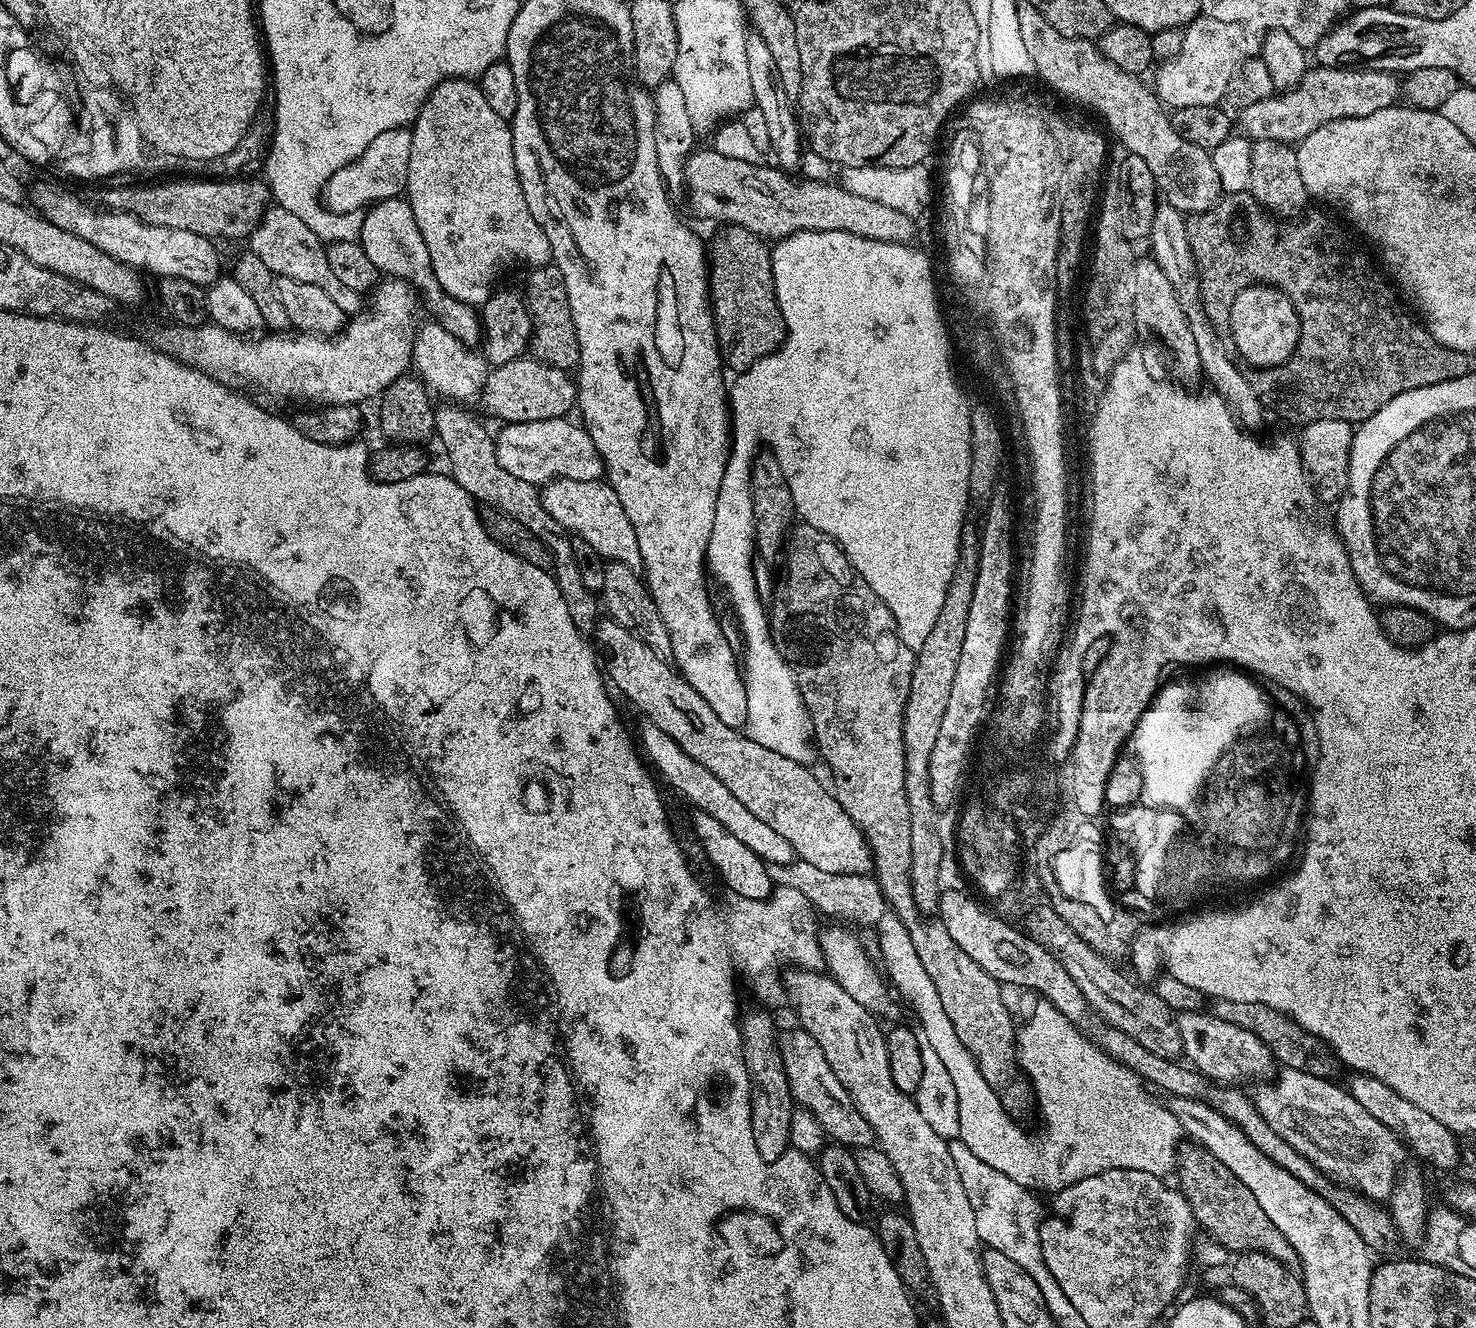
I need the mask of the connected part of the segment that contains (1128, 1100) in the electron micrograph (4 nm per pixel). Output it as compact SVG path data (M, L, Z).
M900 940L900 944L892 944L892 948L888 948L888 952L896 952L896 956L892 956L892 960L896 960L896 979L891 983L894 985L895 991L905 996L906 999L912 1003L912 1008L916 1011L916 1016L920 1019L919 1031L922 1033L922 1039L930 1042L930 1047L938 1053L938 1059L942 1061L942 1066L946 1066L946 1071L950 1073L950 1079L954 1081L954 1090L958 1094L958 1126L960 1127L960 1135L958 1139L966 1142L966 1146L970 1146L970 1154L977 1155L982 1158L982 1162L986 1162L986 1166L994 1166L994 1170L1002 1170L1002 1174L1006 1174L1006 1178L1014 1178L1014 1182L1018 1182L1018 1186L1027 1188L1037 1194L1055 1194L1060 1192L1066 1186L1070 1186L1074 1182L1078 1182L1082 1178L1090 1178L1099 1172L1106 1170L1114 1170L1121 1168L1122 1170L1146 1170L1146 1174L1154 1174L1155 1176L1164 1178L1175 1169L1176 1153L1178 1145L1182 1140L1182 1129L1180 1127L1180 1119L1171 1113L1163 1103L1152 1100L1152 1096L1147 1092L1145 1085L1142 1083L1140 1076L1126 1066L1122 1066L1117 1062L1113 1056L1109 1056L1099 1044L1092 1043L1085 1033L1081 1032L1067 1016L1064 1015L1060 1009L1049 1002L1040 1002L1040 1005L1032 1012L1032 1017L1023 1025L1019 1025L1016 1034L1016 1055L1018 1057L1019 1067L1022 1069L1023 1075L1027 1076L1032 1081L1032 1090L1036 1093L1036 1104L1038 1105L1038 1112L1040 1108L1040 1116L1044 1119L1044 1129L1041 1130L1040 1136L1031 1136L1024 1128L1019 1128L1017 1121L1009 1116L1008 1112L1002 1106L1000 1097L997 1096L996 1091L986 1082L986 1078L982 1078L982 1074L976 1065L976 1059L970 1054L970 1050L966 1050L966 1046L962 1046L962 1042L958 1038L958 1034L954 1034L954 1026L950 1026L950 1018L947 1020L940 1020L942 1010L942 1002L938 1002L938 994L932 988L930 982L930 974L926 974L926 970L922 970L922 966L918 960L918 954L914 950L914 942L910 940Z

